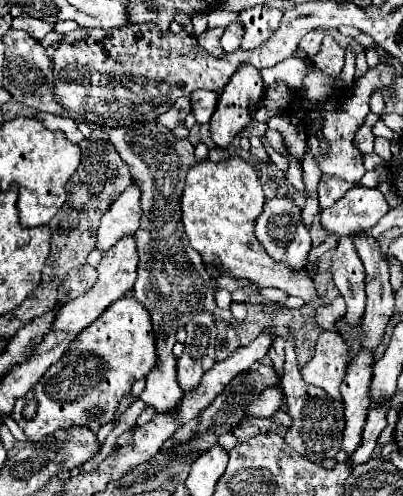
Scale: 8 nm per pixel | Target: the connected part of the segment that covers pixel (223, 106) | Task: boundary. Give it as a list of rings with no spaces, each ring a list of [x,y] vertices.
[[[239,66],[229,84],[221,90],[217,108],[211,116],[211,138],[219,148],[227,148],[235,134],[251,122],[249,106],[259,104],[263,92],[265,86],[259,70],[253,66]]]

